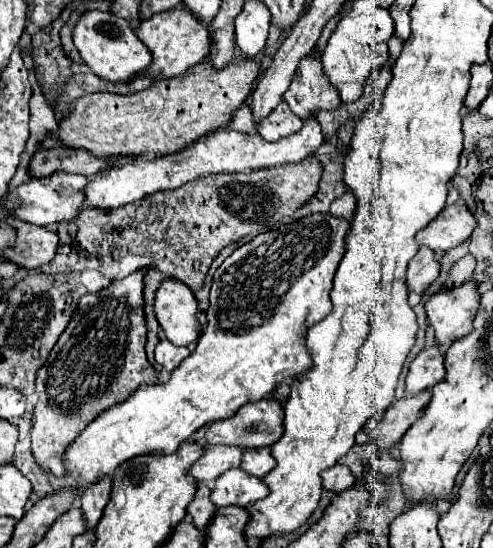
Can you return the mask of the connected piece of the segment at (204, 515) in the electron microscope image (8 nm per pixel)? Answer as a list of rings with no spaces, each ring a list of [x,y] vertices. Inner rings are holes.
[[[200,483],[194,495],[194,501],[188,505],[188,519],[198,529],[204,529],[214,517],[214,511],[216,511],[216,505],[210,501],[210,489],[204,483]]]

